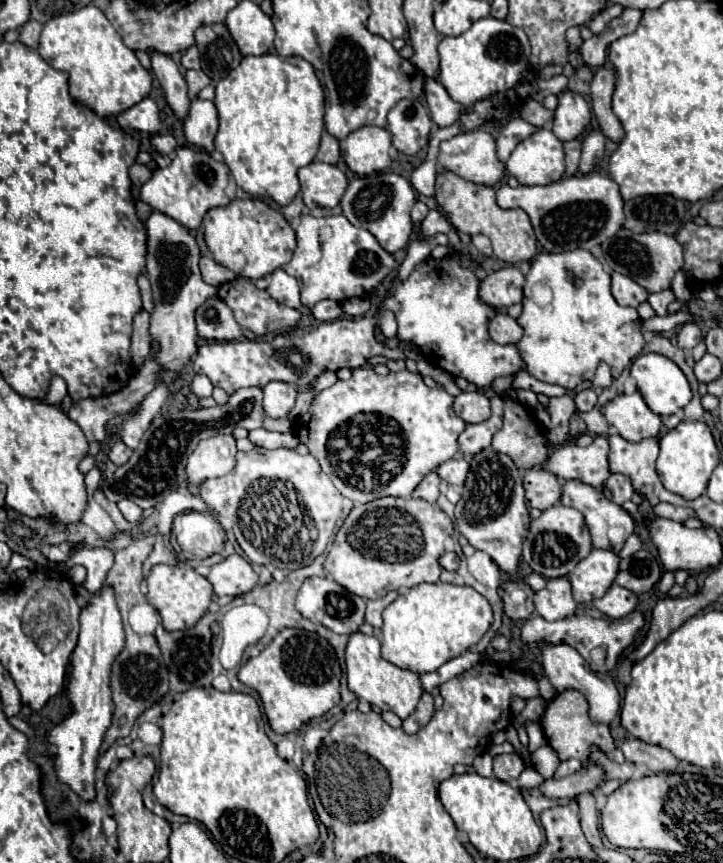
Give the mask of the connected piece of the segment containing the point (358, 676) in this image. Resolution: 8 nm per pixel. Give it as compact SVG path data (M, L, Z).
M354 632L346 646L346 672L348 672L348 688L358 696L368 700L370 704L380 706L384 712L390 710L398 714L402 720L408 718L424 694L420 676L408 670L400 670L398 666L386 662L380 656L380 640L376 636L366 636L362 632Z

